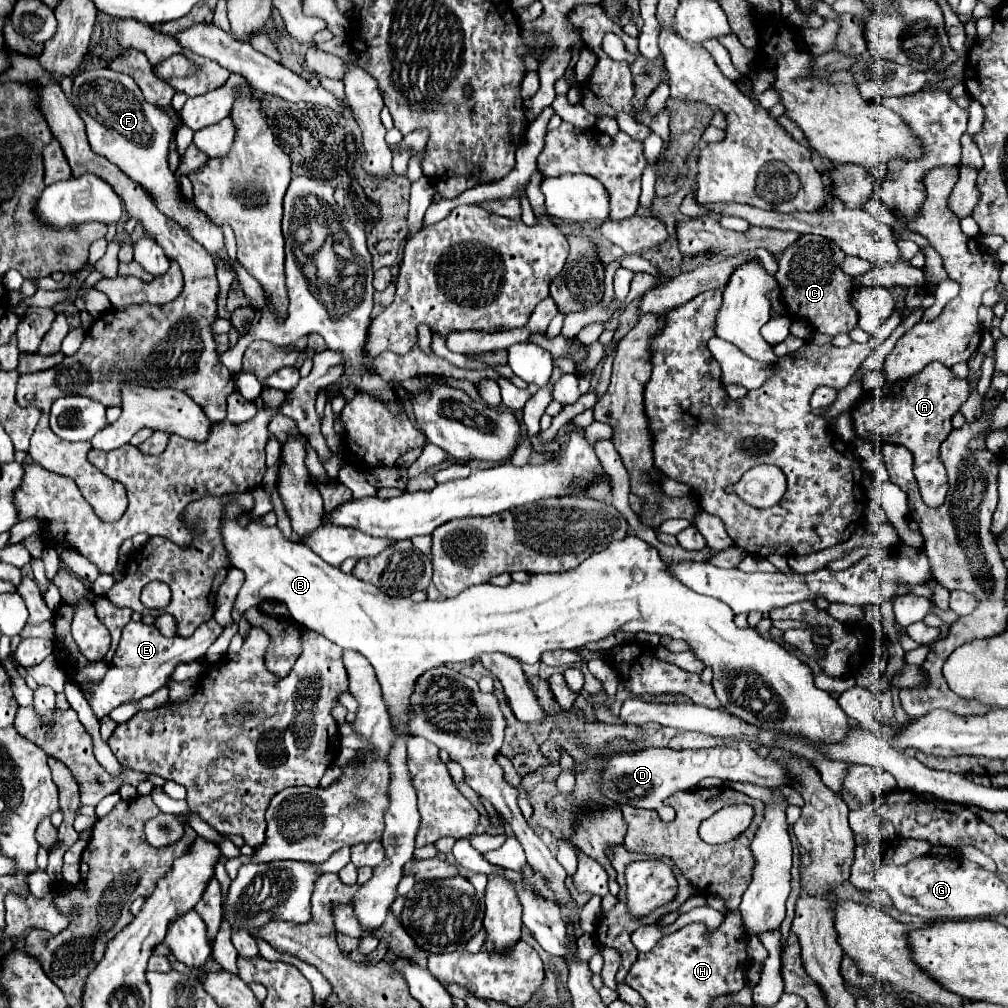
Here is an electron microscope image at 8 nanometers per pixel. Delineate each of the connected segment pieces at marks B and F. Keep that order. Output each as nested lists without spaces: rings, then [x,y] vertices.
[[[236,504],[226,506],[224,514],[224,546],[232,560],[232,566],[244,570],[246,582],[238,592],[234,610],[244,614],[248,608],[258,606],[264,600],[276,600],[288,606],[290,616],[332,640],[340,648],[356,650],[372,664],[376,678],[382,686],[384,702],[390,710],[390,720],[396,732],[402,736],[408,734],[404,728],[406,706],[410,704],[410,694],[414,682],[426,670],[448,664],[448,662],[470,662],[478,660],[484,652],[504,652],[520,662],[534,664],[540,660],[540,654],[546,650],[576,650],[588,642],[600,640],[618,630],[624,632],[656,632],[670,634],[672,638],[682,638],[698,652],[698,658],[712,668],[714,672],[714,690],[722,706],[740,720],[760,726],[760,730],[784,730],[806,734],[810,740],[820,744],[836,744],[846,738],[850,730],[850,718],[840,708],[840,704],[824,690],[816,688],[812,670],[800,662],[794,654],[782,648],[778,642],[764,640],[754,630],[740,630],[734,624],[734,612],[720,600],[696,594],[686,588],[674,576],[666,572],[666,566],[656,548],[646,544],[634,534],[624,536],[622,540],[612,542],[602,552],[592,554],[574,570],[564,574],[534,574],[528,584],[512,582],[510,586],[494,586],[490,582],[472,586],[458,594],[456,598],[446,600],[424,600],[412,602],[410,598],[392,598],[380,592],[374,584],[362,582],[352,574],[344,574],[340,568],[326,564],[318,558],[308,546],[292,542],[280,534],[276,526],[262,526],[256,520],[246,528],[236,524],[236,516],[244,512]]]
[[[88,68],[76,74],[72,86],[72,104],[86,124],[92,150],[100,156],[106,156],[110,162],[120,166],[120,170],[134,182],[142,184],[154,198],[156,206],[166,216],[184,226],[190,236],[200,242],[210,254],[228,260],[220,226],[216,226],[204,212],[186,202],[176,184],[174,172],[168,170],[168,142],[176,128],[170,116],[154,104],[146,102],[138,84],[128,74],[114,72],[112,68]]]

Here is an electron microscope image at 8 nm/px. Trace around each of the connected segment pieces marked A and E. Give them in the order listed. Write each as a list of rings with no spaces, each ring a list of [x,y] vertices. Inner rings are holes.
[[[930,362],[920,374],[882,384],[878,390],[866,390],[860,400],[852,406],[854,430],[858,436],[868,438],[876,444],[900,444],[906,446],[914,456],[914,472],[920,486],[920,494],[928,506],[940,506],[948,492],[948,478],[944,464],[940,462],[940,444],[952,430],[952,416],[970,396],[970,382],[958,378],[952,368],[940,362]]]
[[[210,620],[210,622],[204,622],[188,638],[182,638],[182,636],[166,638],[160,634],[160,630],[156,626],[146,626],[144,622],[128,622],[122,630],[122,638],[120,638],[120,644],[114,654],[114,668],[110,668],[108,674],[102,678],[102,682],[92,686],[92,690],[90,690],[92,710],[100,720],[112,708],[116,708],[120,704],[138,702],[138,700],[154,694],[170,680],[172,672],[176,670],[176,666],[180,662],[188,664],[188,662],[204,656],[208,646],[220,636],[220,632],[222,632],[222,628],[214,620]]]

